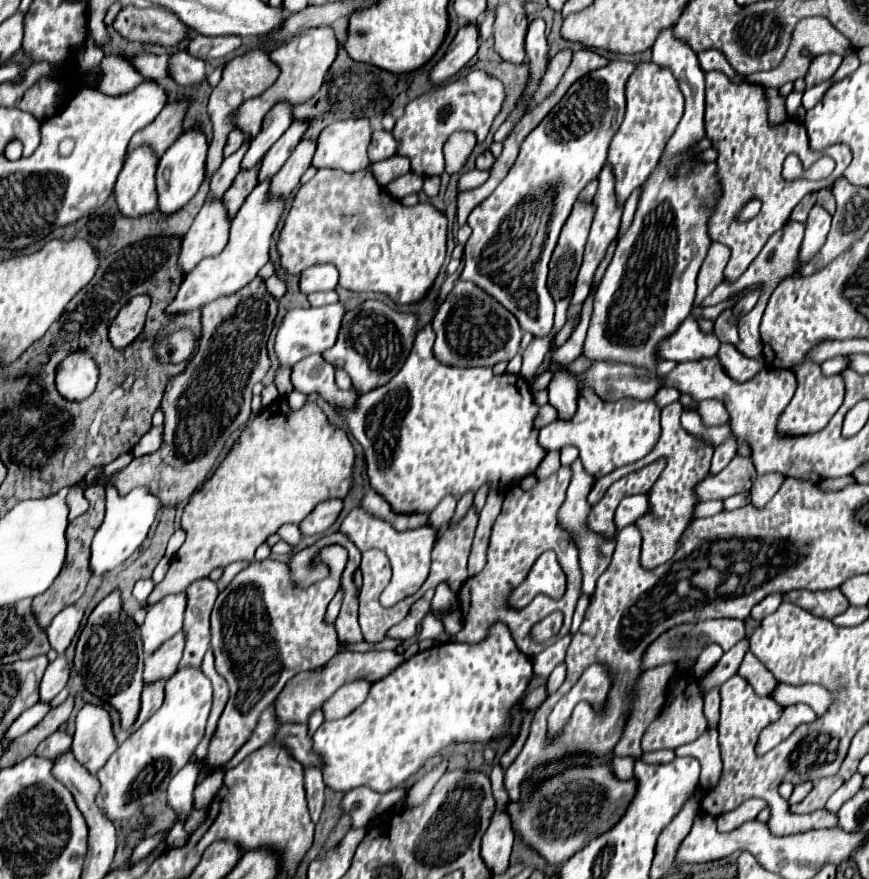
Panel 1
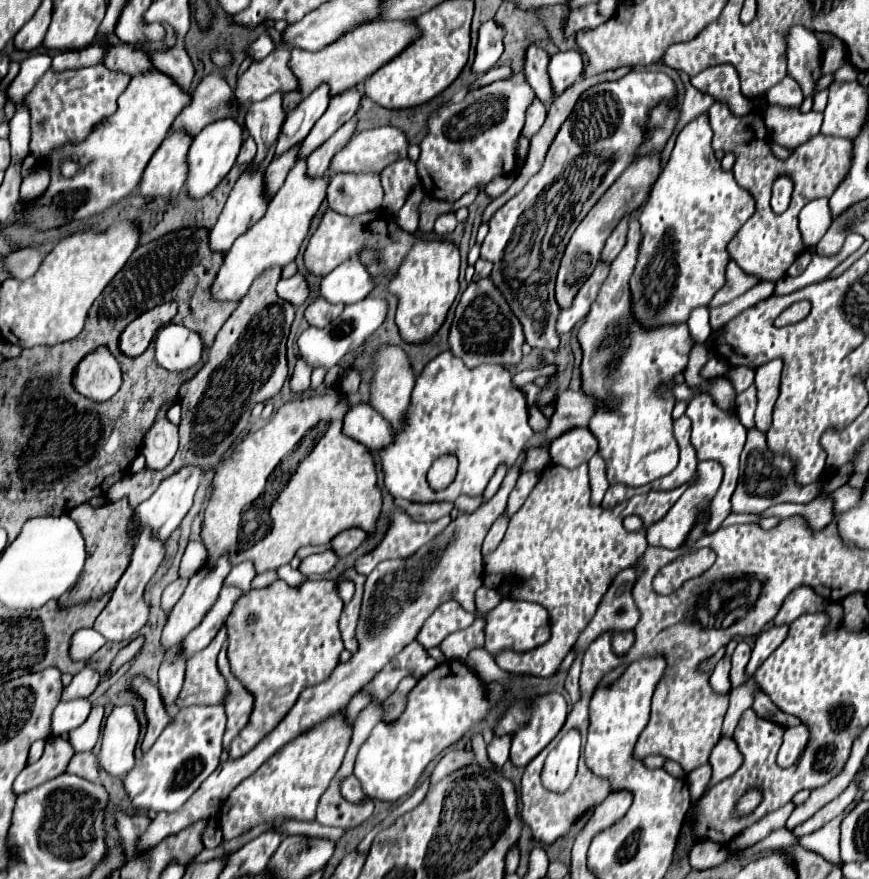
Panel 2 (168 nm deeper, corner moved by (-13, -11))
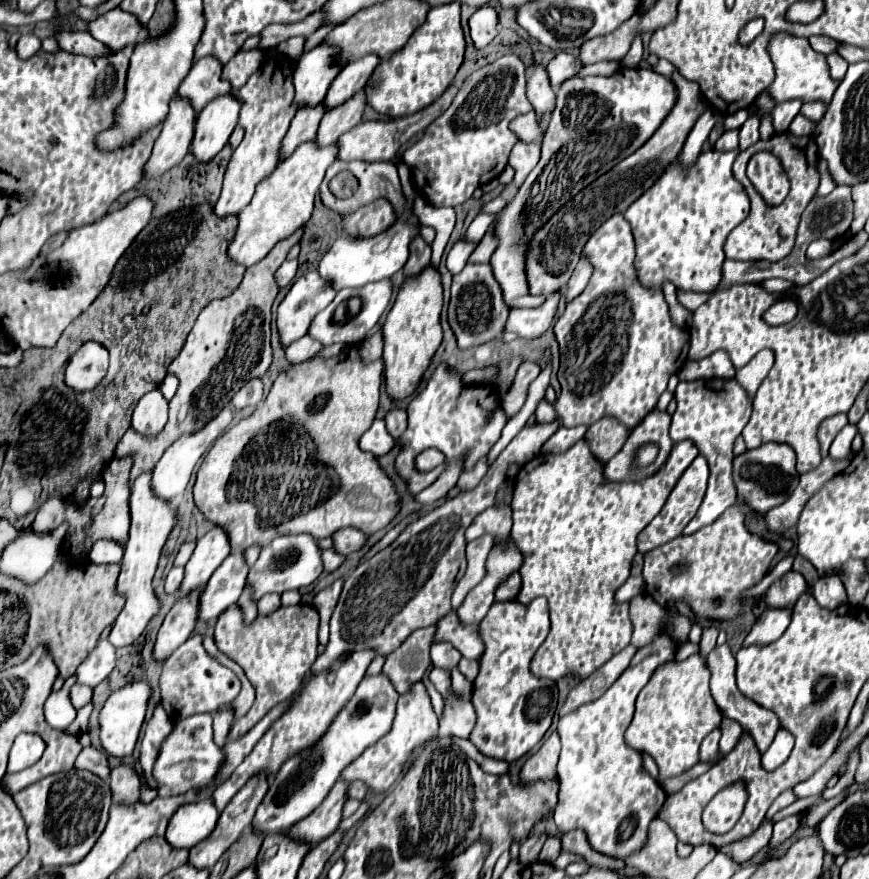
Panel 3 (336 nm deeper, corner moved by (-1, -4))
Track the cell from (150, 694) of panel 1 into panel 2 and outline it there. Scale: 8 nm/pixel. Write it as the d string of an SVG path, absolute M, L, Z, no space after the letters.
M172 647L166 651L166 659L160 667L160 679L158 689L162 695L162 701L166 709L170 709L176 703L176 697L180 695L182 683L184 683L184 659L178 657L180 647Z

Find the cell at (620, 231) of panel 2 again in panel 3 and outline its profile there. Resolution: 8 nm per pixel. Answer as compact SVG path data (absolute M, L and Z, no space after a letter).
M582 258L582 260L578 262L574 274L570 276L568 284L566 284L566 290L564 290L564 300L566 300L566 304L572 302L572 298L576 298L576 296L584 290L584 286L586 286L588 280L590 280L590 276L592 276L592 266L590 266L590 262L588 262L586 258Z

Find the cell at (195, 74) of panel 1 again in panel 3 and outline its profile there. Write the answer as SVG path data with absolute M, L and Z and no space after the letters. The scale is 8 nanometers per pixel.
M114 8L104 16L96 18L94 22L90 22L88 32L114 52L124 48L130 42L138 44L150 36L148 30L140 26L140 22L132 14L122 12L120 8Z

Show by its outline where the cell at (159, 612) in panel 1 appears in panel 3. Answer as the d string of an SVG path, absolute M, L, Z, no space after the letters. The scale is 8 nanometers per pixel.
M214 526L210 532L206 532L198 542L196 550L186 564L184 582L180 586L180 596L186 596L194 588L204 588L204 582L212 576L212 572L224 562L224 558L230 554L230 542L224 528Z

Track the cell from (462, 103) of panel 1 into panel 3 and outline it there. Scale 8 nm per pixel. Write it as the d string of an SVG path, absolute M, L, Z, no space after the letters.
M506 54L476 70L466 78L450 108L426 128L424 138L402 154L402 160L410 168L414 190L434 206L458 206L472 198L472 192L478 186L488 184L508 166L510 150L518 142L518 136L510 130L510 122L530 110L532 104L526 98L526 66L518 56Z

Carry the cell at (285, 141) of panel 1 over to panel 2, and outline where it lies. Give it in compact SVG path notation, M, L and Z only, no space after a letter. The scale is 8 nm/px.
M348 89L336 97L332 97L326 113L316 121L316 125L312 127L312 131L308 133L308 137L300 143L300 151L298 151L298 159L304 161L316 147L320 147L334 131L338 131L346 121L350 121L358 109L358 101L360 101L360 91Z

